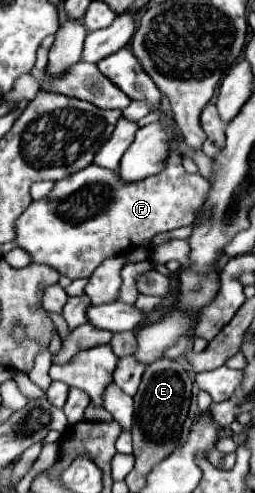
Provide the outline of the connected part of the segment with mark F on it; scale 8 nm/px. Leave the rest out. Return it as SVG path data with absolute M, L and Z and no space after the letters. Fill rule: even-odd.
M171 153L165 161L165 169L153 177L147 177L137 183L121 185L117 181L117 171L107 171L97 165L89 165L77 175L71 175L69 179L61 179L55 183L53 193L49 193L45 199L33 201L27 211L17 219L17 245L31 253L33 263L45 263L55 267L61 275L67 275L69 279L81 279L89 277L103 259L109 255L121 255L129 253L137 245L153 239L159 233L167 233L177 227L187 227L193 223L193 213L201 207L209 193L209 181L201 177L199 173L191 175L181 165L181 155Z

